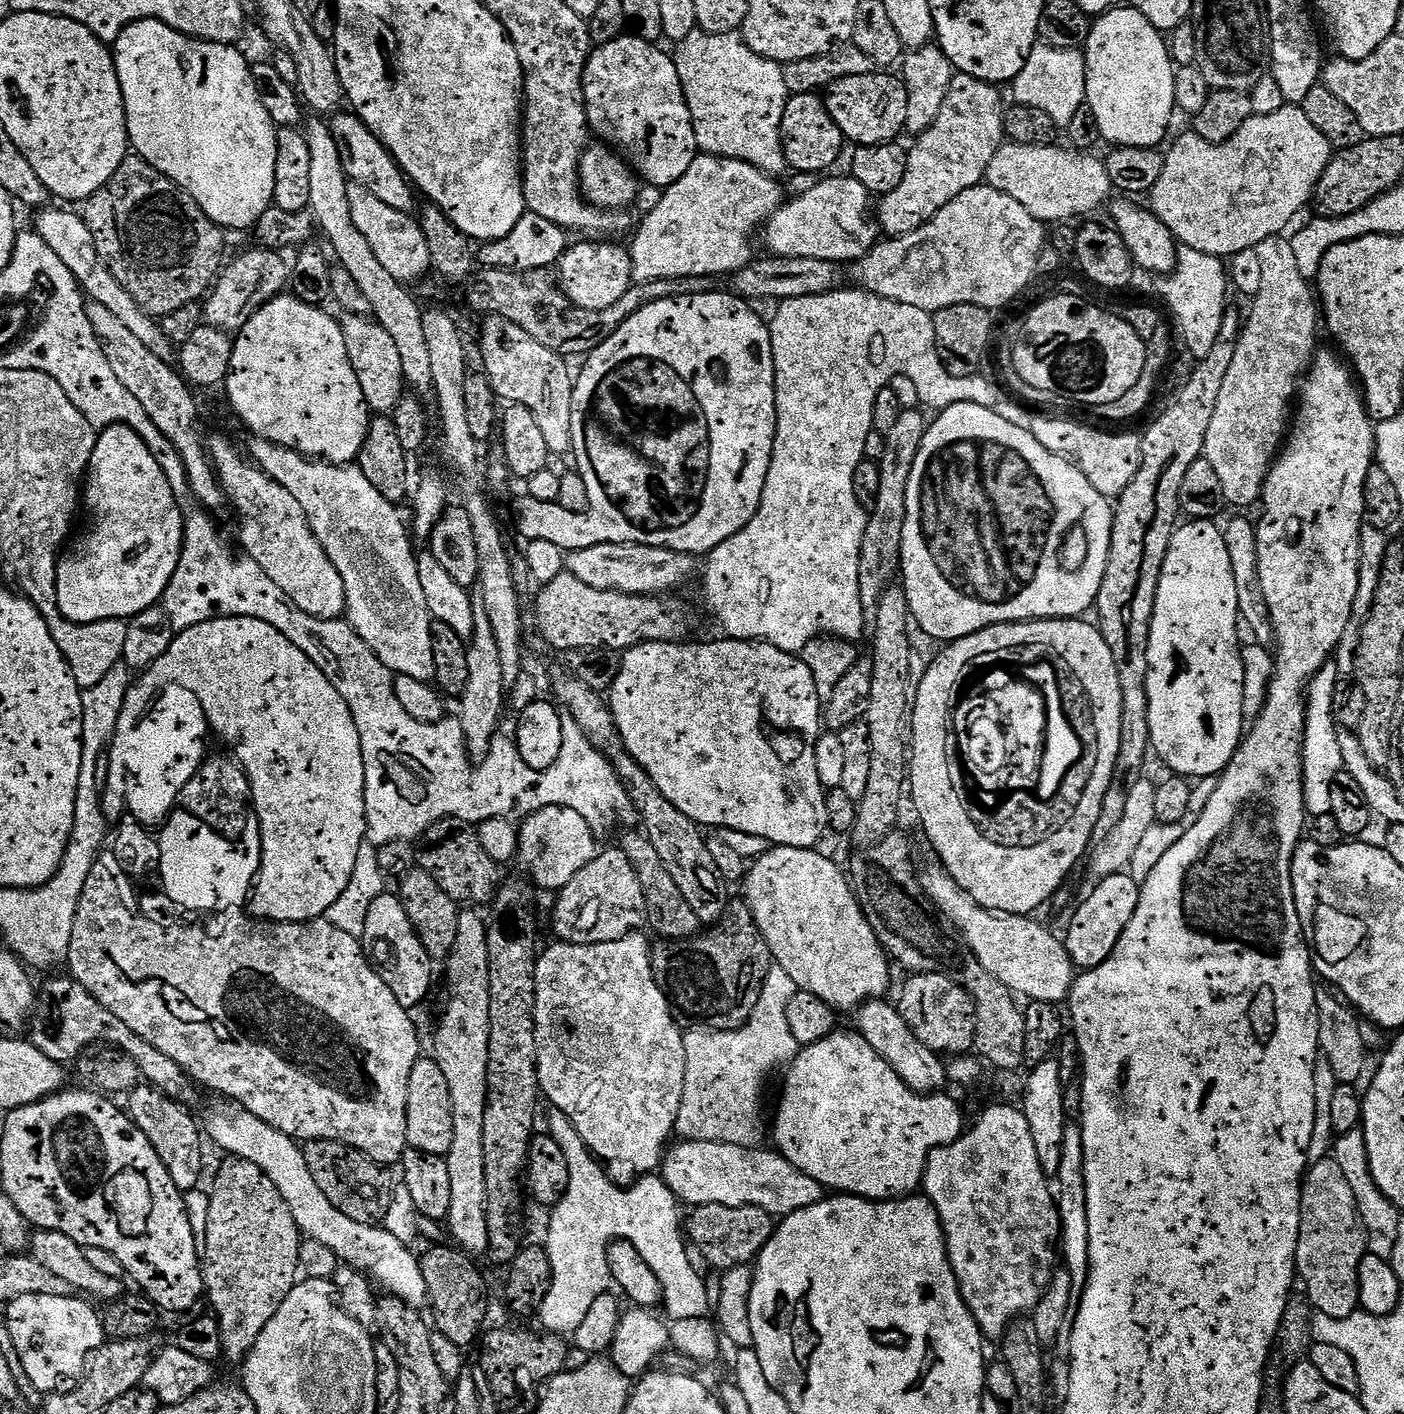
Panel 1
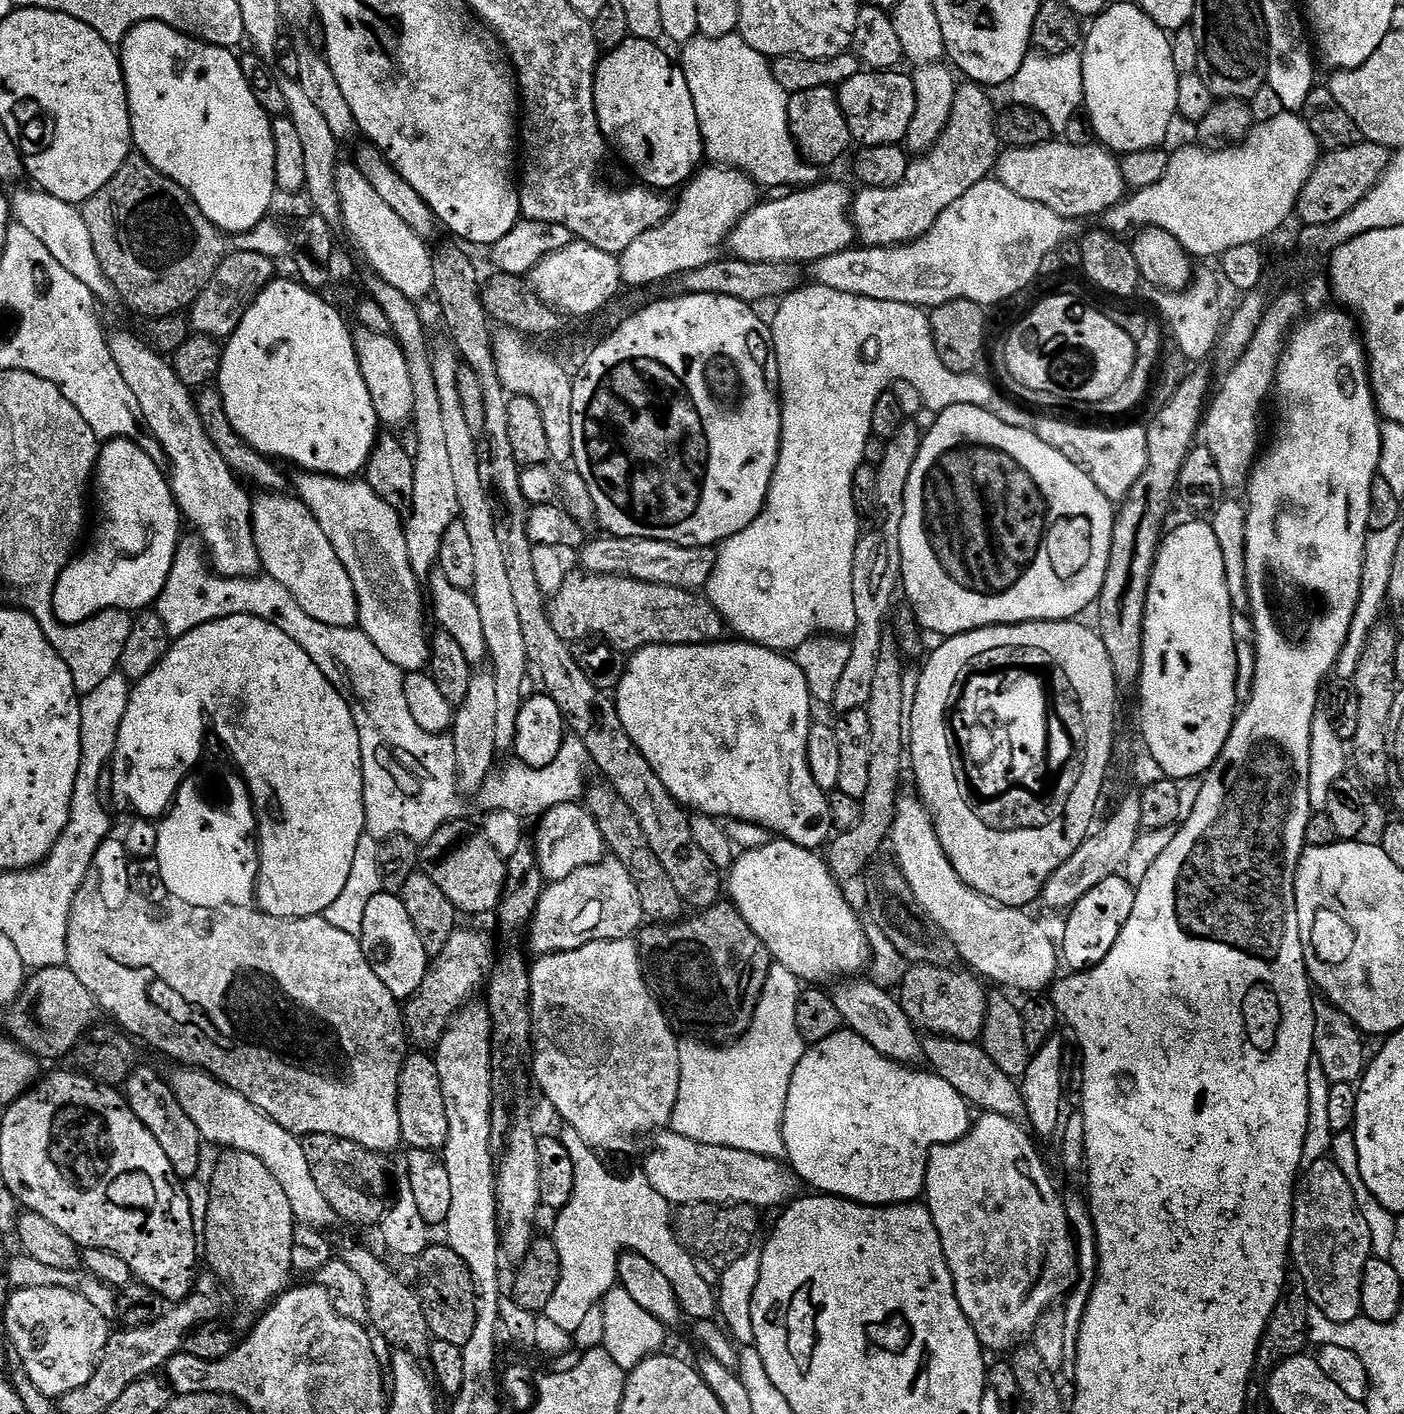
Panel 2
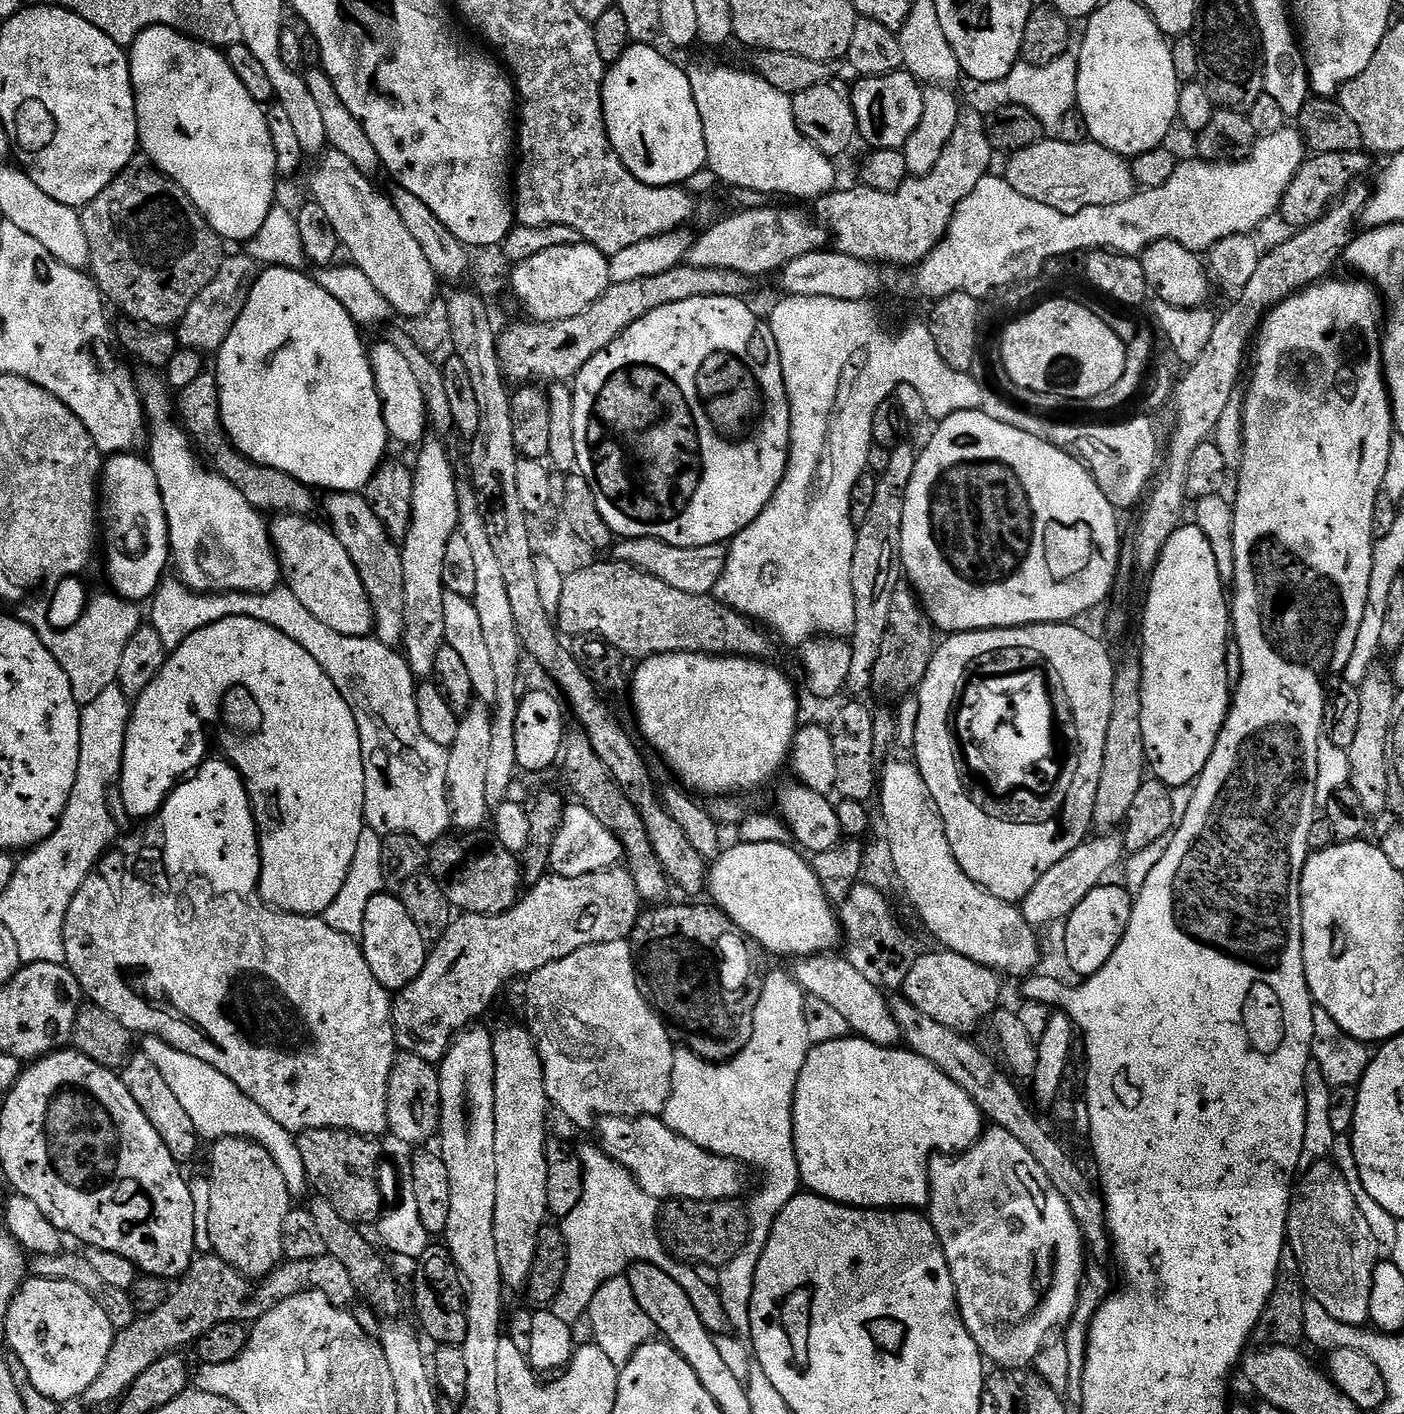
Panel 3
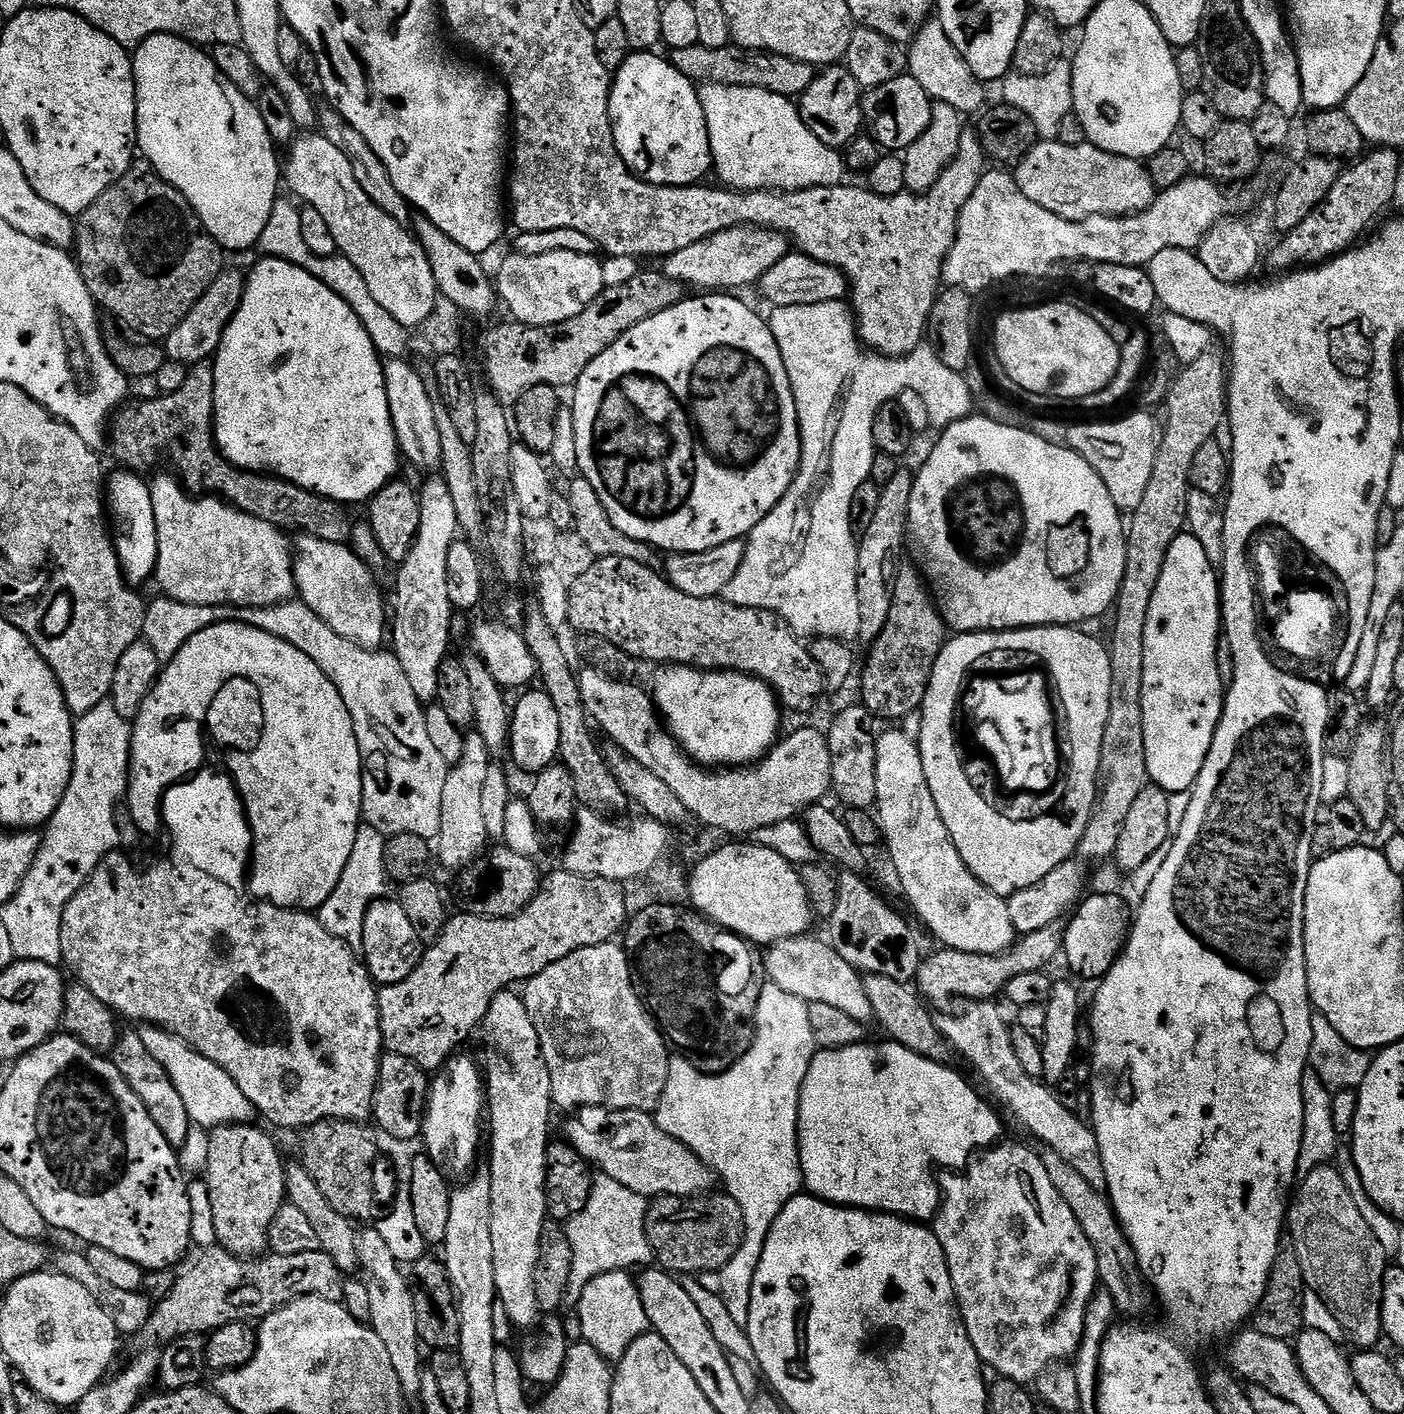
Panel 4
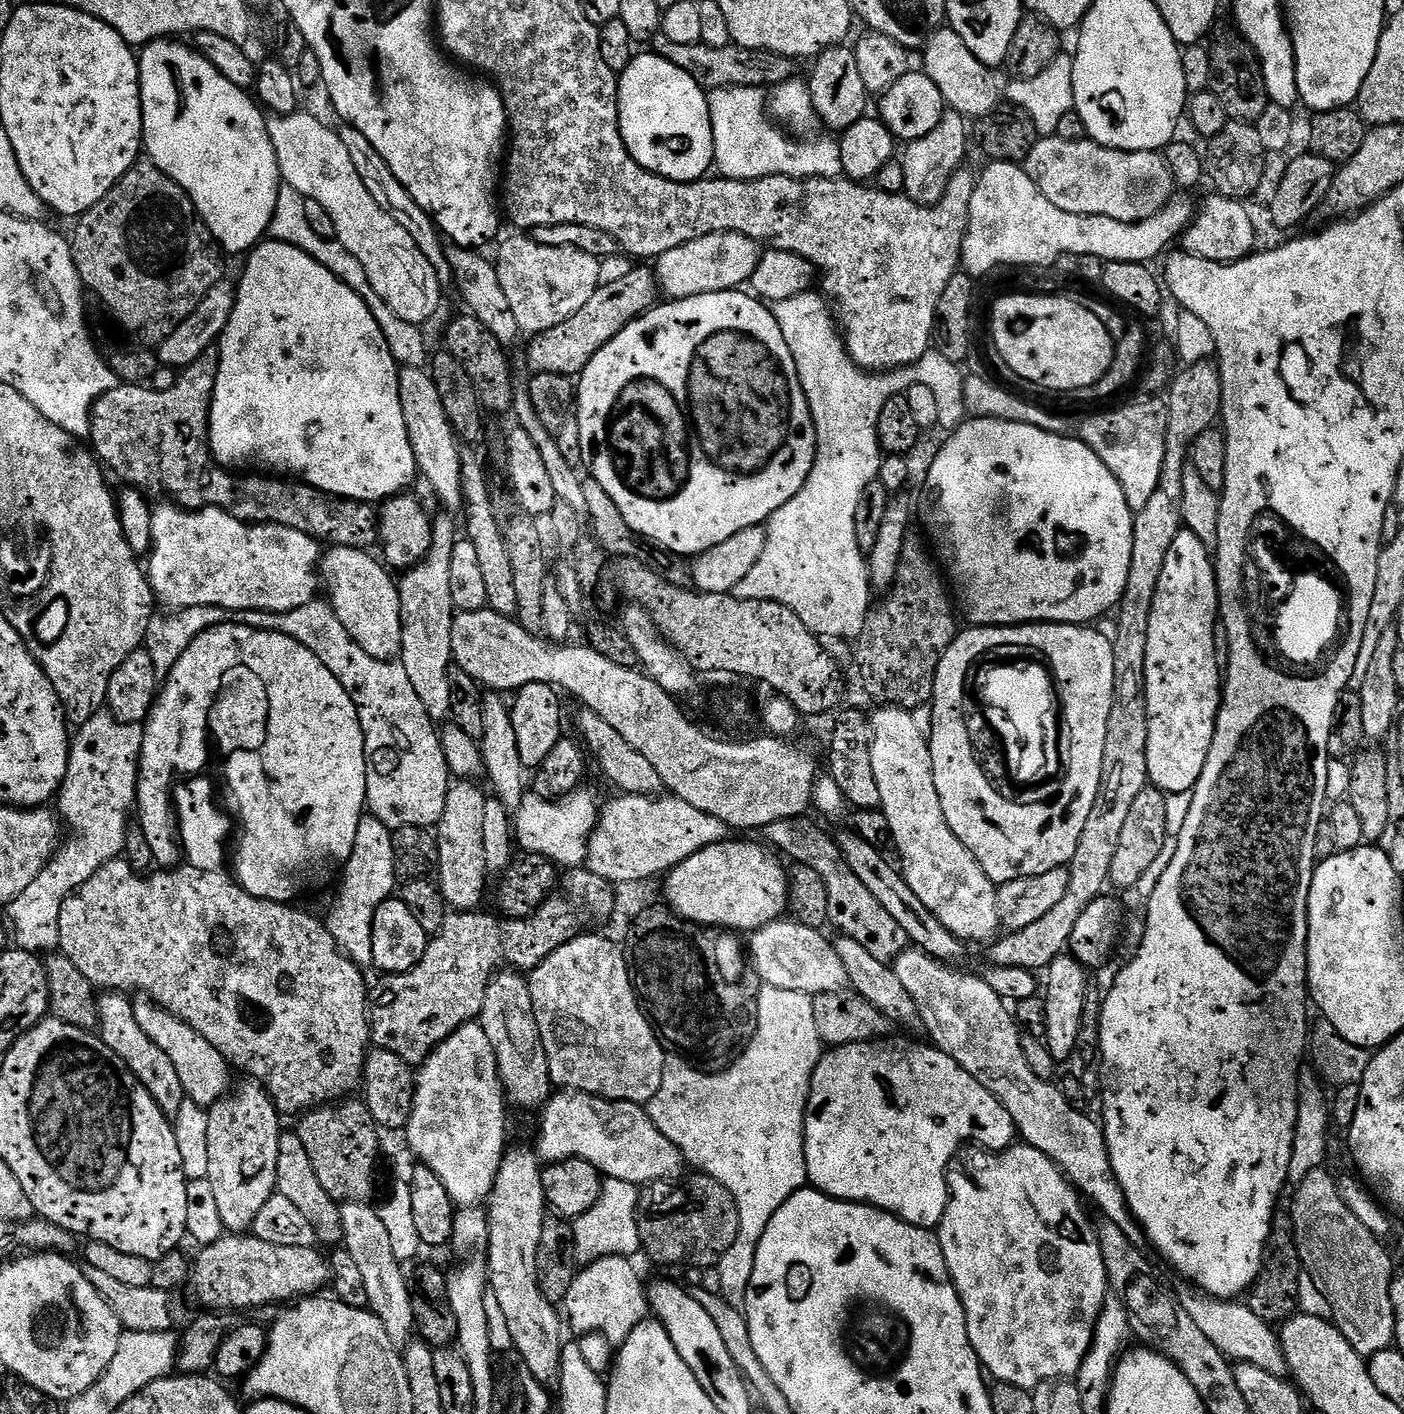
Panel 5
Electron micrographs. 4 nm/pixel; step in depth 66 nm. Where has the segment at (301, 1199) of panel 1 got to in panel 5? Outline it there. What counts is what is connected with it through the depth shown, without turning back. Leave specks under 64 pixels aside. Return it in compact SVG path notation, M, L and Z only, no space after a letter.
M140 998L132 1005L134 1018L138 1018L138 1026L142 1028L142 1034L170 1058L174 1064L174 1070L178 1070L178 1078L184 1087L185 1097L196 1104L211 1106L217 1104L219 1100L229 1095L230 1084L228 1088L228 1072L230 1065L225 1060L224 1055L214 1046L203 1040L188 1024L182 1022L176 1016L171 1016L163 1008L149 1002L147 999Z

